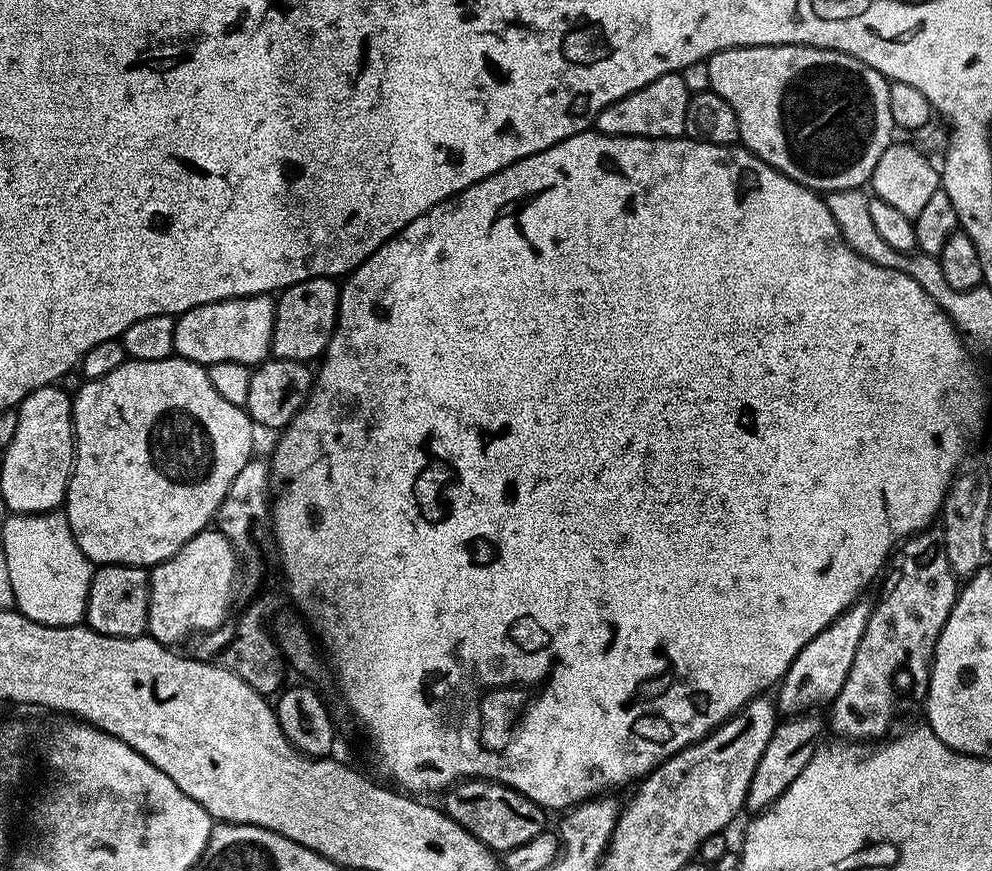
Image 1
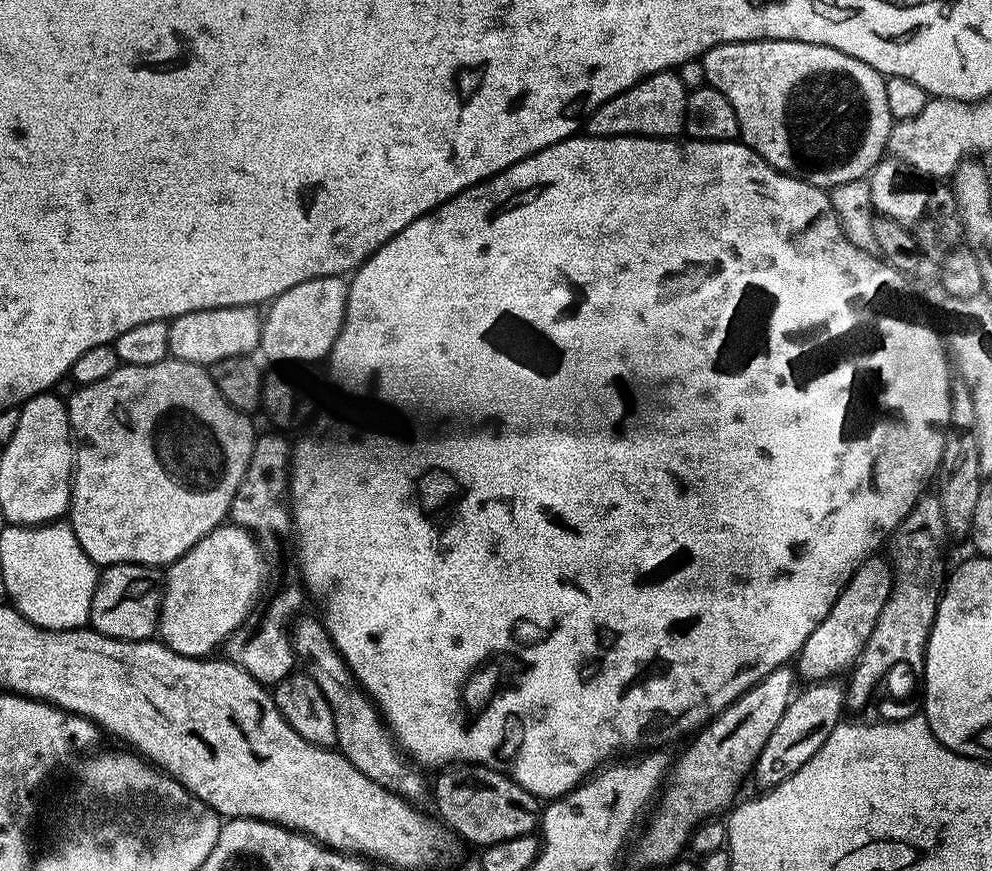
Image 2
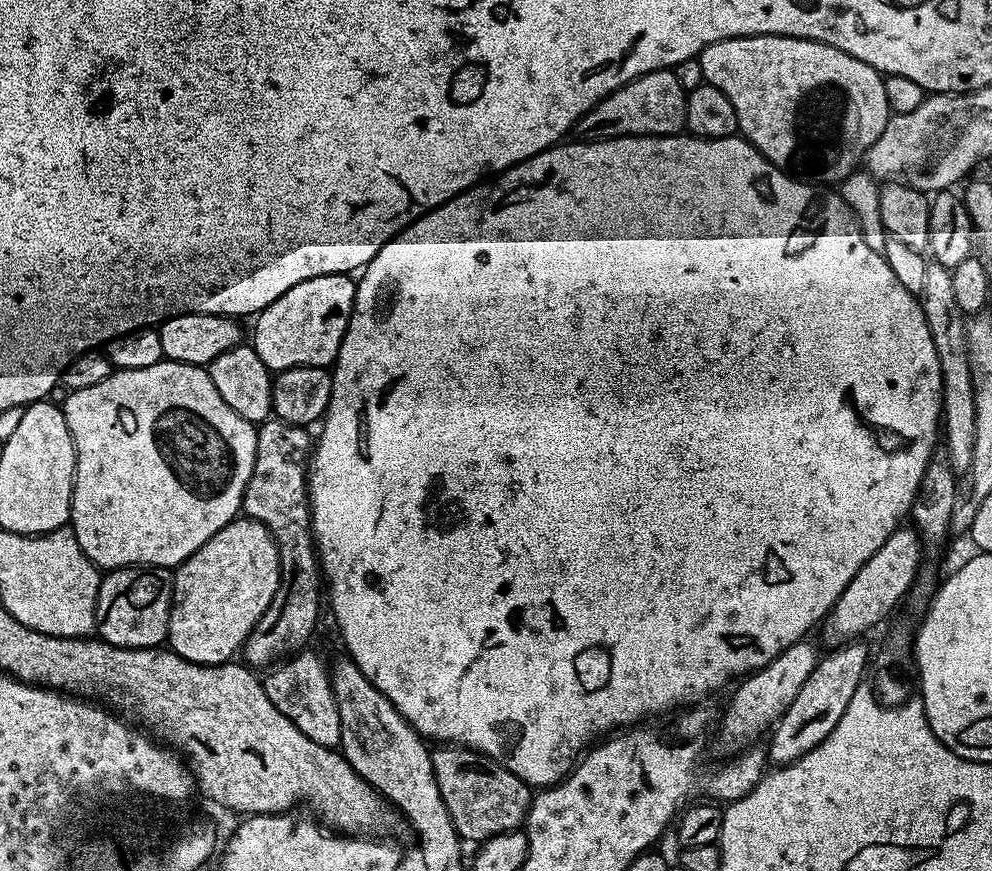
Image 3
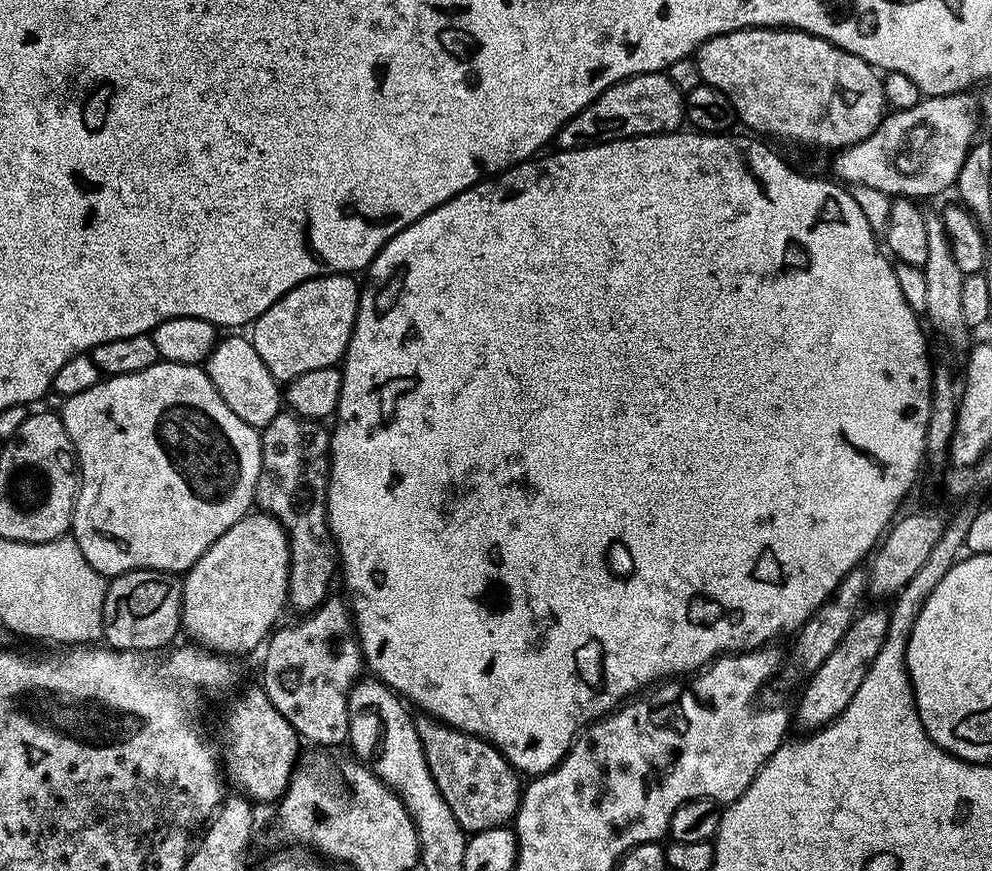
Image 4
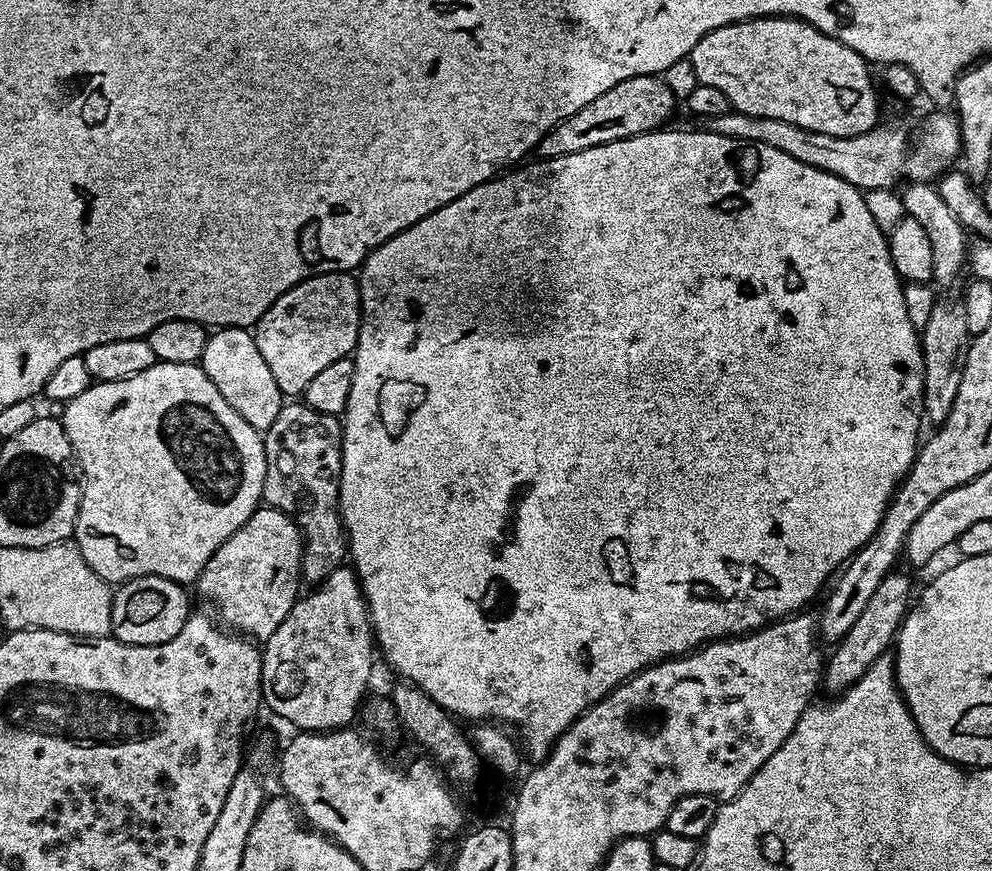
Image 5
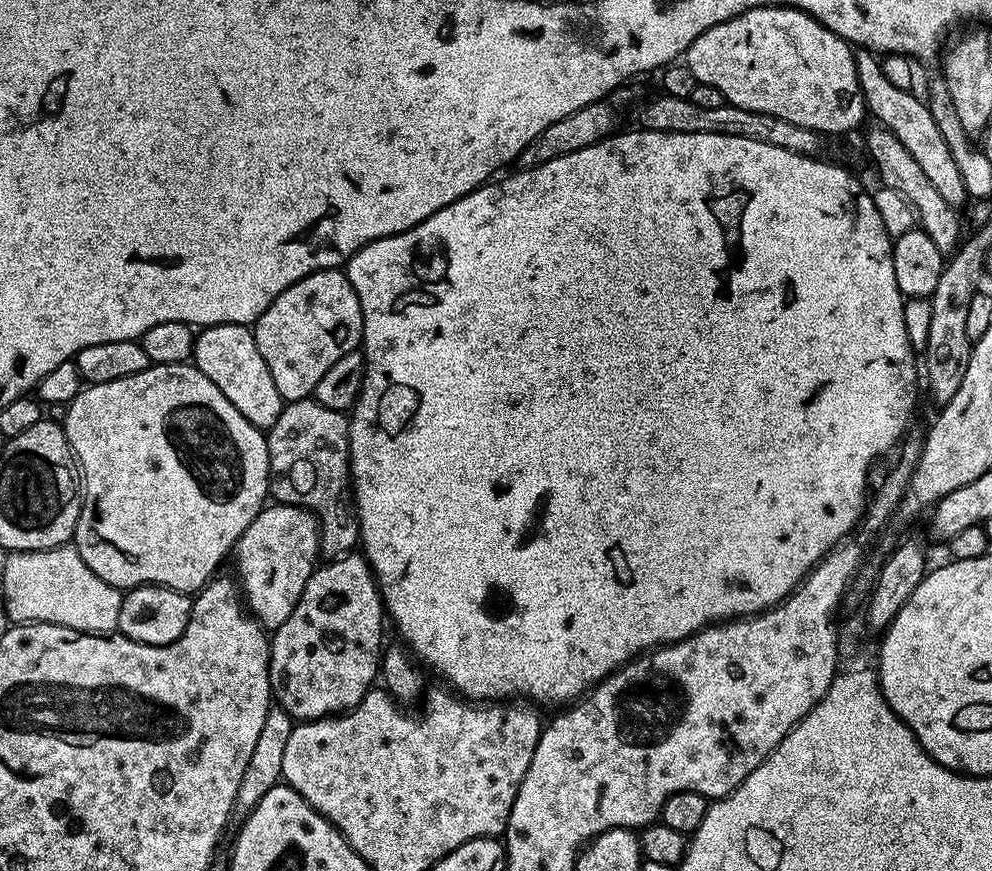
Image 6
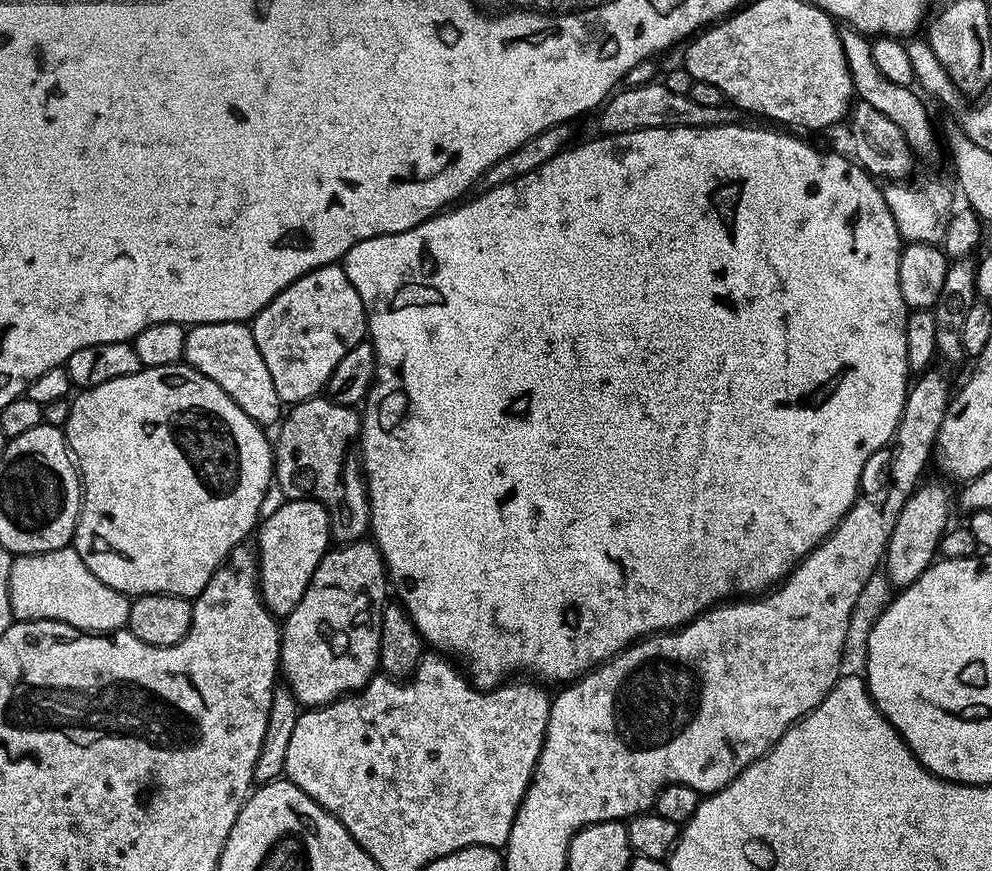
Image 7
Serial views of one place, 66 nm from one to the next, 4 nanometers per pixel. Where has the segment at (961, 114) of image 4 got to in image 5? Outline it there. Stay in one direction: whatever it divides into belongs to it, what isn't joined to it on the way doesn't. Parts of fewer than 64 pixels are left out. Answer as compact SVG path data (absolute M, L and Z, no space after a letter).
M932 110L929 116L916 120L913 124L884 124L871 128L866 134L857 136L831 136L818 134L814 130L802 130L802 126L794 126L792 122L782 122L776 118L758 118L738 111L718 114L718 118L706 121L707 131L722 134L726 138L738 138L758 142L762 146L774 146L774 150L782 150L782 154L790 154L790 158L798 158L798 162L806 162L806 166L814 166L823 172L834 174L855 188L895 189L901 182L932 182L944 175L946 166L960 155L960 122L951 111Z

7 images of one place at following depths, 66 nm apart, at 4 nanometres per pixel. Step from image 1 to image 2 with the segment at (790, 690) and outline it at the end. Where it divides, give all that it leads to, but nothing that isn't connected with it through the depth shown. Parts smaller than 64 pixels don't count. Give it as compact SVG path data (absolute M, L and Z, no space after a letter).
M880 558L869 559L852 577L844 588L830 614L818 622L814 634L806 638L800 655L795 657L794 668L799 679L804 682L823 682L839 677L839 672L847 673L862 654L874 626L878 626L878 614L892 594L894 568L890 563L883 564Z

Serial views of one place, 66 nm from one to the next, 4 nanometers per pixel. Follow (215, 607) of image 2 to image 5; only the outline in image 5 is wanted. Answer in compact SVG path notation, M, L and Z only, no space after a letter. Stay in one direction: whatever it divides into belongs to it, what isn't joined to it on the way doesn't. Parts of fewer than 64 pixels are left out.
M261 506L242 527L230 534L230 538L226 538L226 542L222 542L222 546L218 546L218 550L214 550L199 580L195 581L194 588L216 607L215 615L233 633L263 642L270 638L270 634L274 634L274 630L278 630L278 626L282 626L286 614L290 614L301 595L300 559L303 549L304 540L300 537L300 528L296 525L295 519L277 508Z

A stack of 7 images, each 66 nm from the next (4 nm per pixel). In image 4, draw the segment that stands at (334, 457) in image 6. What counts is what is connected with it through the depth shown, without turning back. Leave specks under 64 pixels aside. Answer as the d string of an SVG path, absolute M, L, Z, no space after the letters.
M281 410L274 418L274 422L270 422L260 432L260 473L258 474L258 482L256 483L256 499L255 507L261 512L268 513L273 516L276 521L284 527L284 532L288 536L288 545L292 551L292 561L290 562L290 574L288 575L288 604L296 607L300 614L307 614L314 611L319 604L329 599L332 588L332 579L338 576L338 553L336 551L336 540L332 536L332 531L328 528L328 470L330 467L330 432L329 429L319 420L307 420L296 415L291 410Z

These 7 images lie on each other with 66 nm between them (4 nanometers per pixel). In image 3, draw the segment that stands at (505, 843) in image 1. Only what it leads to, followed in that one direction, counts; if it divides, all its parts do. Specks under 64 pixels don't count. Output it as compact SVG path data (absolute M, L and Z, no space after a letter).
M441 743L431 749L431 758L438 790L453 820L453 828L462 841L483 842L503 832L515 832L527 821L534 795L533 789L522 778L510 774L510 770L506 770L503 764L491 760L489 756L481 756L470 748L462 748L459 744Z

